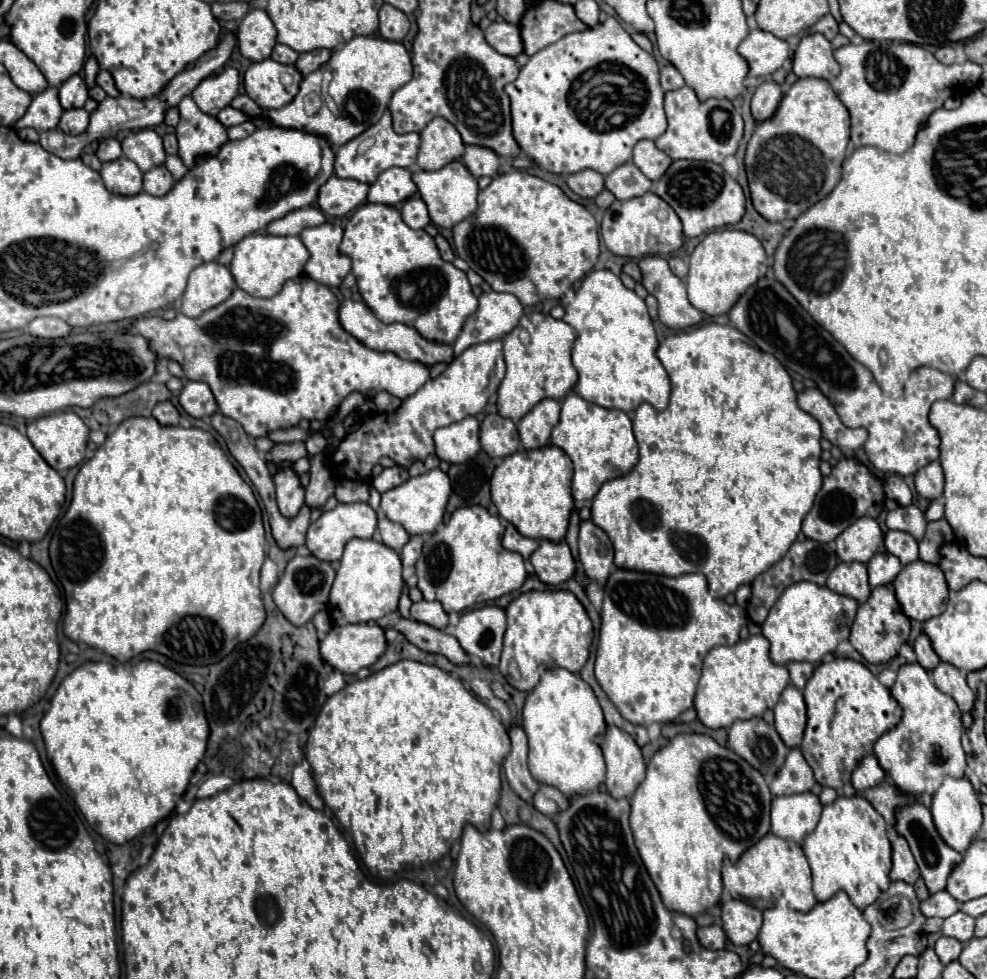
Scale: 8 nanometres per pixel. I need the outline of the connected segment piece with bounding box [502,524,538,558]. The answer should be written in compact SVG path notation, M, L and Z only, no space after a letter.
M506 524L506 532L504 532L504 536L502 536L502 546L504 546L506 550L512 550L512 552L522 554L524 558L530 558L532 552L538 548L538 540L526 538L526 536L522 536L512 524Z

